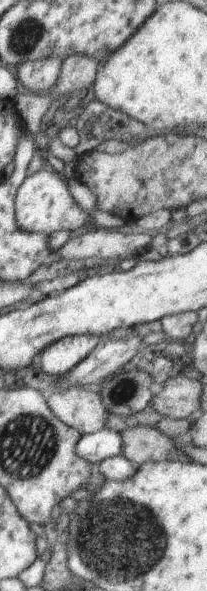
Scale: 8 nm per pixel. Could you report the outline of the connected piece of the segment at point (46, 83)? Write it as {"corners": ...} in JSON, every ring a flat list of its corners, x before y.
{"corners":[[52,56,52,58,42,58,34,62,21,64,16,72,16,80,20,87,34,94,49,93,60,76,60,68,63,58]]}

